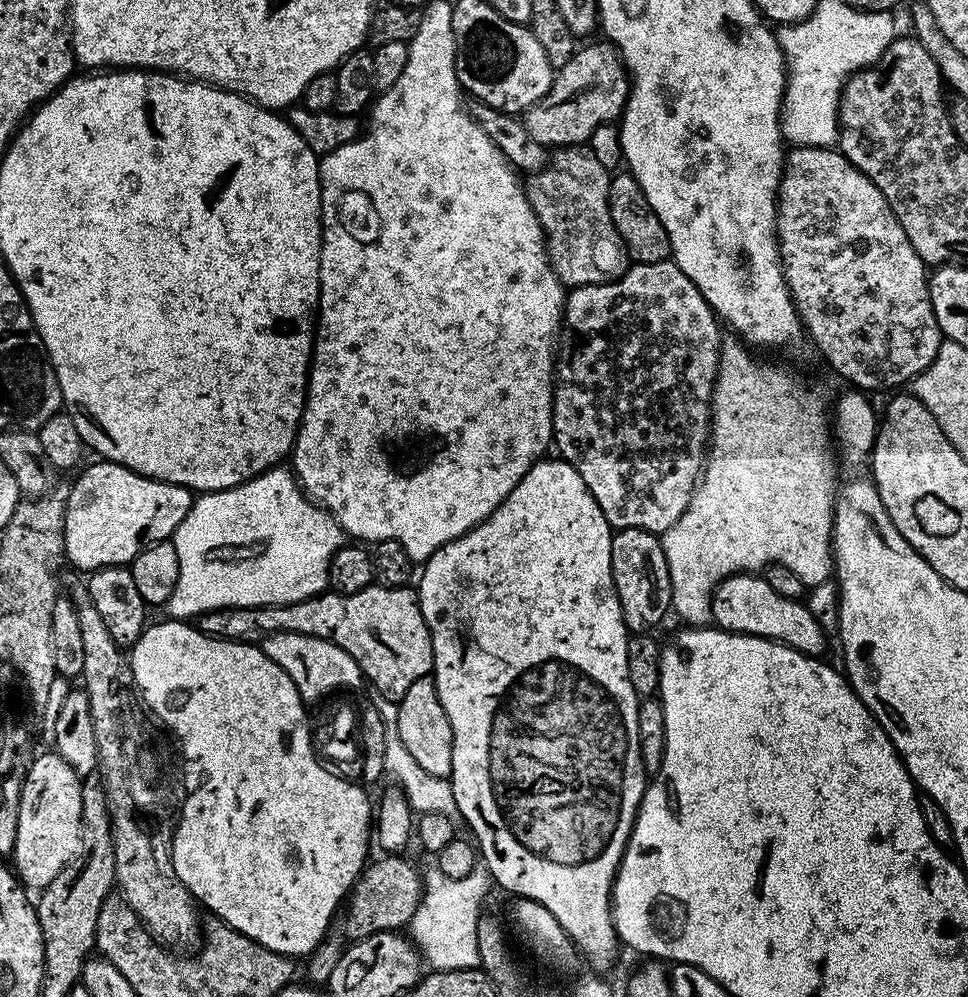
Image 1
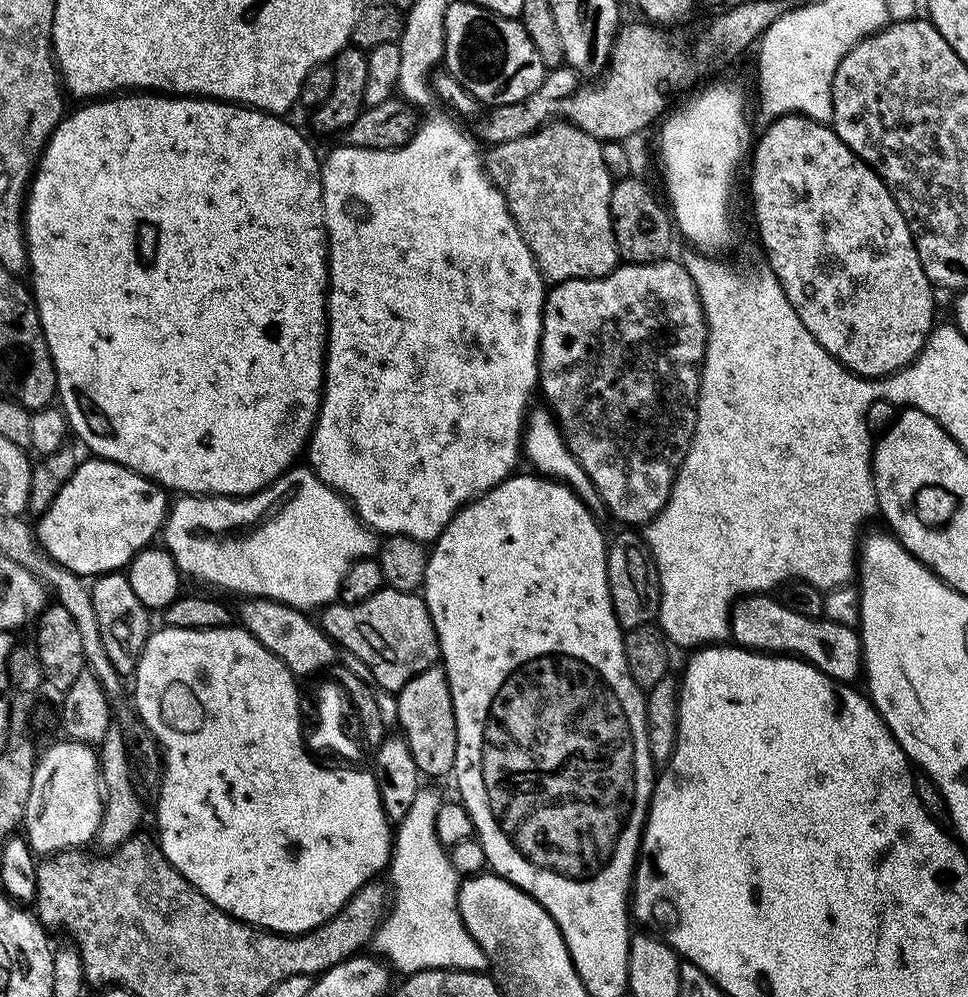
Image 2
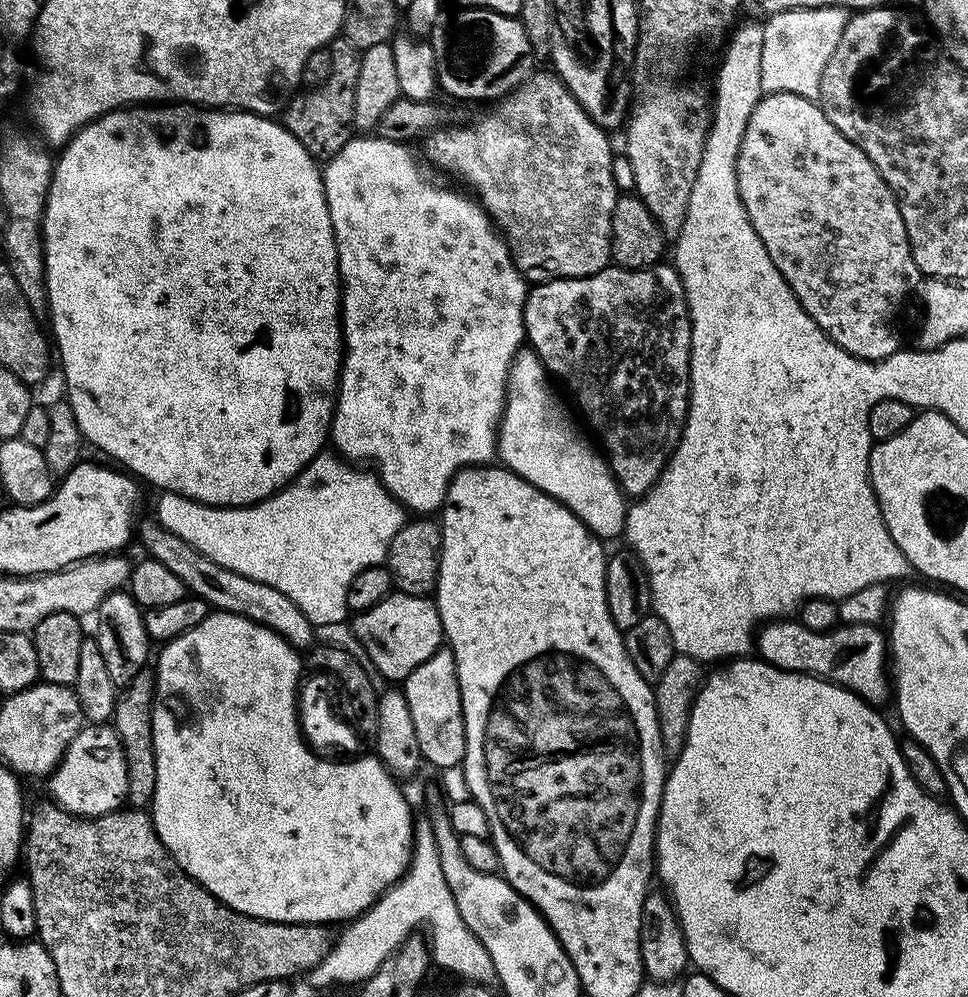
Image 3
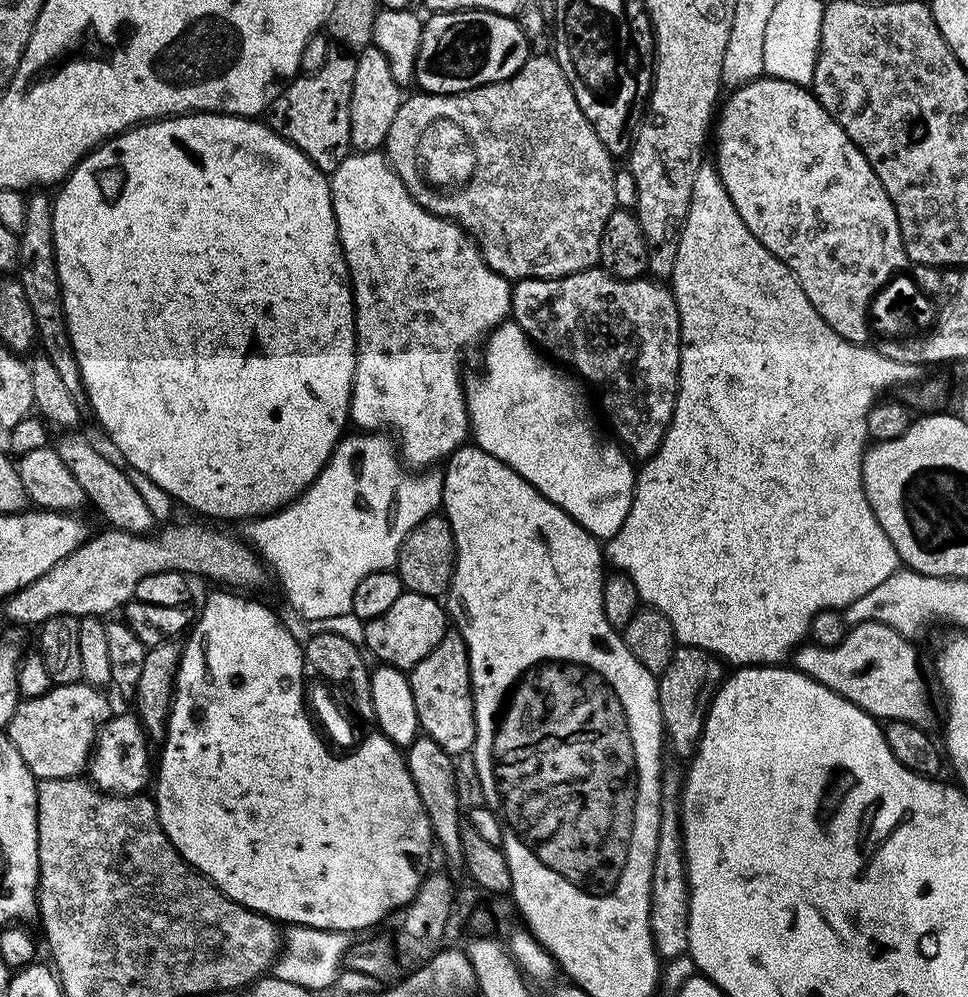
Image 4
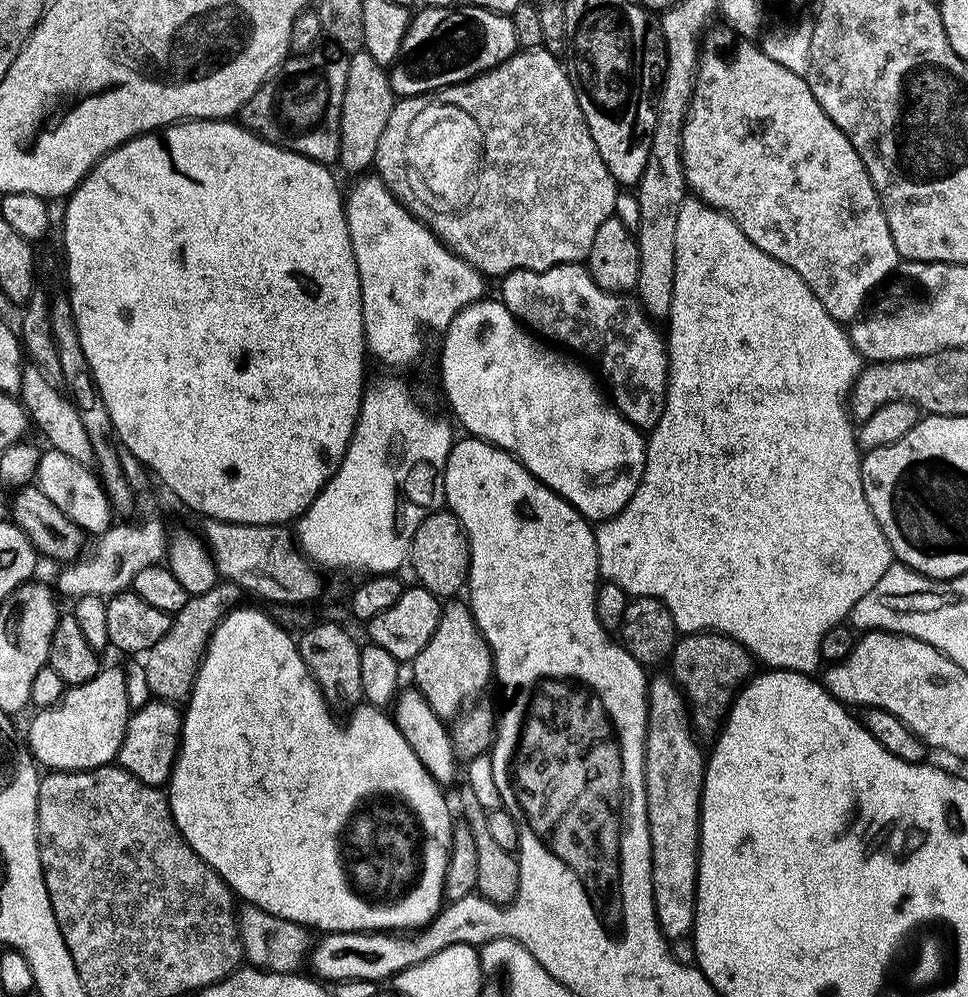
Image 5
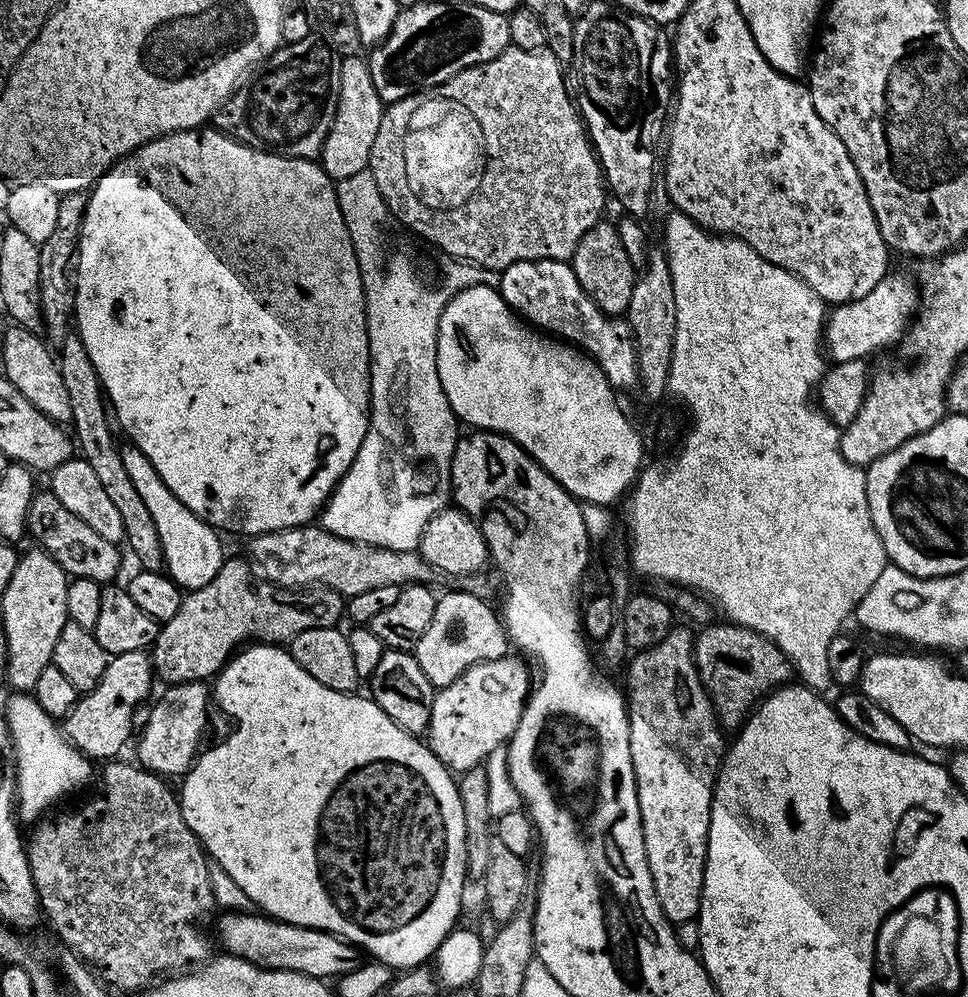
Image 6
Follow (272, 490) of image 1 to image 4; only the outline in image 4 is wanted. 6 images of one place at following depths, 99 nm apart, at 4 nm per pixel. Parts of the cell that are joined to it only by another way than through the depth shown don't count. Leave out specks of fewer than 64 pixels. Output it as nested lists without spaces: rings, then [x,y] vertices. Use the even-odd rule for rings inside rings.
[[[380,432],[356,435],[360,436],[348,434],[337,442],[331,458],[304,495],[274,513],[253,519],[247,525],[247,539],[251,547],[265,565],[270,566],[274,580],[276,576],[277,582],[284,587],[293,610],[305,621],[351,613],[358,582],[362,582],[366,574],[395,569],[406,534],[410,534],[418,522],[433,515],[444,502],[443,471],[409,470],[402,463],[391,435]]]

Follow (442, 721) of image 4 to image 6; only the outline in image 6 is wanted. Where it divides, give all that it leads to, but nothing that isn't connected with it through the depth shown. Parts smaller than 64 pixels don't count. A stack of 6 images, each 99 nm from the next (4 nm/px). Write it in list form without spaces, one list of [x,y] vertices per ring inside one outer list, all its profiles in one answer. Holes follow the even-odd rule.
[[[471,590],[448,592],[437,599],[434,618],[430,618],[426,634],[422,634],[414,649],[418,666],[422,666],[422,674],[426,674],[433,689],[450,686],[450,682],[454,682],[454,678],[461,676],[470,666],[509,655],[510,641],[503,619],[488,602]]]

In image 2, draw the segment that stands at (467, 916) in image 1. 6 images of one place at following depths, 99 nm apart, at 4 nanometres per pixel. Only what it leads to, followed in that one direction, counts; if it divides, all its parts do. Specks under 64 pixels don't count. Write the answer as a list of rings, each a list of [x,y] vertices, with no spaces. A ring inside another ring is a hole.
[[[418,802],[410,806],[410,814],[406,814],[406,818],[399,821],[395,829],[390,861],[390,873],[392,872],[390,888],[394,895],[391,897],[387,916],[373,936],[372,947],[375,948],[373,951],[386,958],[387,963],[395,971],[397,968],[398,971],[404,972],[403,974],[421,972],[424,968],[457,968],[467,972],[484,972],[489,967],[488,955],[466,930],[456,905],[461,877],[450,862],[448,849],[442,842],[438,842],[438,834],[434,830],[436,804],[424,803]]]

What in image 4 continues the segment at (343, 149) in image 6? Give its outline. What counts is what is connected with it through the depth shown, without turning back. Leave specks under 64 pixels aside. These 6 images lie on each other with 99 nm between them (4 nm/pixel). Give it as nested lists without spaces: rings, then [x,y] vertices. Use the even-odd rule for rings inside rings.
[[[375,46],[361,48],[355,53],[355,58],[354,90],[350,90],[350,142],[355,151],[375,152],[383,149],[390,134],[394,114],[398,114],[402,99],[402,86],[394,82],[390,62],[386,62],[386,54],[382,54],[382,50]]]

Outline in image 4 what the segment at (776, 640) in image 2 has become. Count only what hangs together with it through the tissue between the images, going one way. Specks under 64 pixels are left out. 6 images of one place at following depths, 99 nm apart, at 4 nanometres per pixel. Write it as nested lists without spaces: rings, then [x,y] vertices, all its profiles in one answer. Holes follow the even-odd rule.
[[[866,622],[849,627],[846,638],[838,646],[820,648],[811,642],[801,643],[793,651],[790,664],[797,672],[834,690],[881,722],[901,720],[928,728],[932,700],[928,697],[928,684],[916,665],[920,656],[912,643],[909,637],[890,626]]]

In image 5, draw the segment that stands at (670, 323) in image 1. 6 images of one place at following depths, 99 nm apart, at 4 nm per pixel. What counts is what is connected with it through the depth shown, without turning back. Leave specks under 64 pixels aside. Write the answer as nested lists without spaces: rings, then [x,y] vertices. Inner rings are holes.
[[[560,264],[556,268],[541,272],[518,270],[508,273],[499,284],[499,299],[503,300],[505,306],[525,328],[537,337],[583,358],[597,373],[600,371],[604,375],[611,403],[617,412],[621,412],[635,428],[651,430],[656,425],[666,406],[668,346],[665,333],[656,329],[657,321],[644,311],[635,295],[602,290],[588,273],[587,267],[580,264]]]

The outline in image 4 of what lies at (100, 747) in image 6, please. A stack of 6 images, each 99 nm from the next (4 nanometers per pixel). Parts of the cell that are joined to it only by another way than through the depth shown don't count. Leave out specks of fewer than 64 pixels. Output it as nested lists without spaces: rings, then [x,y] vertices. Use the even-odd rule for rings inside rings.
[[[81,682],[57,684],[38,698],[21,699],[6,731],[18,754],[22,754],[22,762],[26,762],[37,781],[50,778],[70,780],[79,777],[83,773],[80,771],[89,767],[96,735],[114,712],[108,705],[108,694],[92,684]]]

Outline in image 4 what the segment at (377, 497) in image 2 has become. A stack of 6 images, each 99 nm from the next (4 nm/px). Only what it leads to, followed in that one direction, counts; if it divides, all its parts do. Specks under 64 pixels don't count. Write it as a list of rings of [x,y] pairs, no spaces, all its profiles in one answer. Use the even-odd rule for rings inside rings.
[[[353,151],[344,159],[342,166],[338,166],[338,170],[330,173],[330,183],[334,218],[338,222],[338,234],[348,263],[348,273],[352,279],[352,300],[356,303],[356,369],[352,383],[351,423],[357,424],[360,427],[357,429],[364,432],[387,430],[398,445],[403,463],[413,469],[424,470],[429,466],[439,465],[447,461],[457,448],[464,447],[470,436],[466,384],[465,381],[460,381],[460,363],[464,360],[464,351],[474,347],[476,343],[477,347],[488,333],[493,332],[499,324],[509,319],[512,311],[512,284],[502,274],[486,266],[482,254],[476,249],[475,240],[456,221],[448,219],[447,216],[436,216],[422,206],[418,206],[418,202],[408,193],[402,178],[398,178],[398,174],[389,164],[388,157],[383,151]]]

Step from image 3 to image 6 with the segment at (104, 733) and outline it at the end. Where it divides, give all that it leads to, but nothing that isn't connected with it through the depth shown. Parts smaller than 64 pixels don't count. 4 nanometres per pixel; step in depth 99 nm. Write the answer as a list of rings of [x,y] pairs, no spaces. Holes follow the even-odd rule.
[[[195,680],[189,684],[173,684],[163,690],[164,697],[152,704],[150,722],[139,729],[140,741],[136,744],[135,759],[157,776],[180,778],[190,767],[189,761],[184,761],[188,756],[188,747],[199,742],[208,724],[210,688],[207,683]]]

